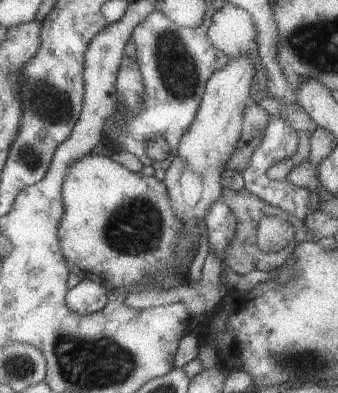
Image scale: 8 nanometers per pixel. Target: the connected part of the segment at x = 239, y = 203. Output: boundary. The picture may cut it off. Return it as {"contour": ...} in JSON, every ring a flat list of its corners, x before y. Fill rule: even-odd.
{"contour":[[221,188,221,200,223,200,225,205,231,209,231,213,233,213,236,221,235,235,233,235,231,243,225,247,225,265,235,271,235,273,243,275,245,273,249,273,252,269,268,272,272,269,276,269,277,267,281,267,281,265,285,263,285,259,291,255,291,251,293,251,295,244,309,241,316,234,314,230,307,229,307,227,305,227,303,220,297,219,288,213,285,213,285,211,279,209,278,207,273,207,267,205,267,203,263,203,261,199,256,198,255,195,249,193,245,189,241,191,231,191,227,188],[267,216,279,217,279,219,287,221,287,223,290,223,294,227,293,239,287,247,280,249,275,253,263,253,263,251,259,251,256,244,258,221,262,217]]}

